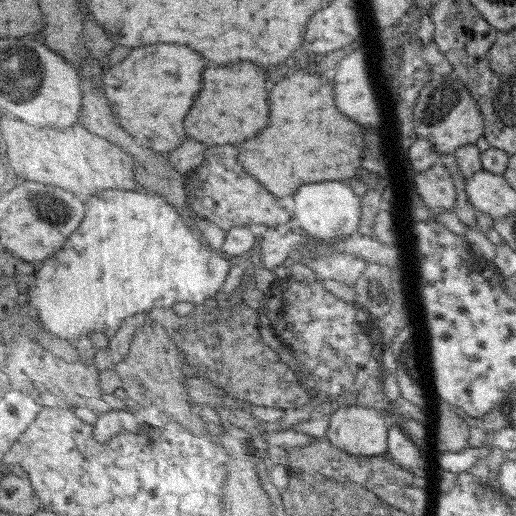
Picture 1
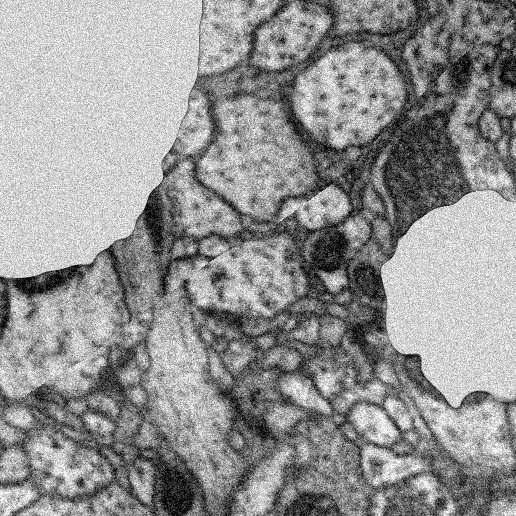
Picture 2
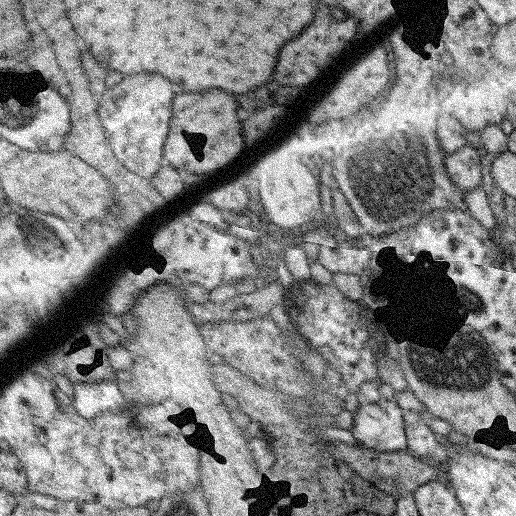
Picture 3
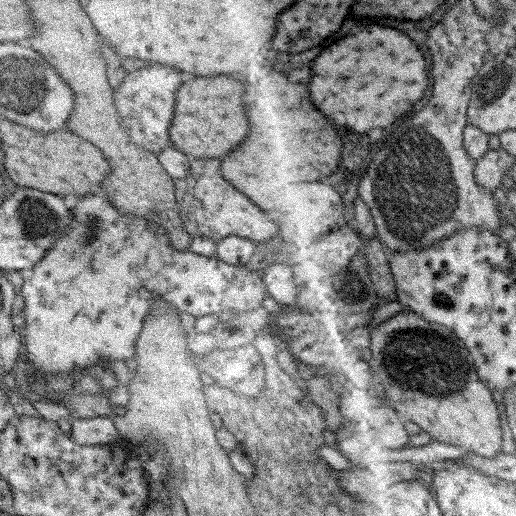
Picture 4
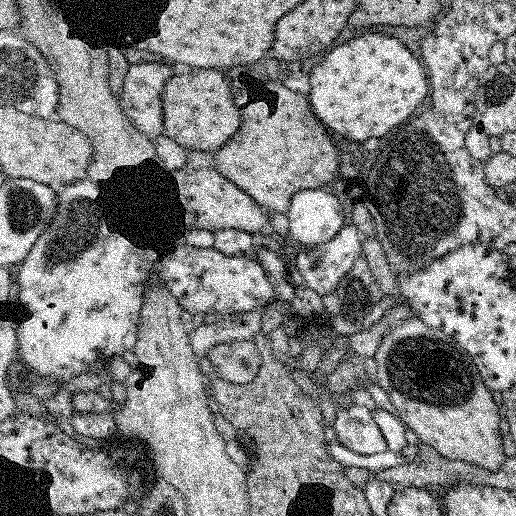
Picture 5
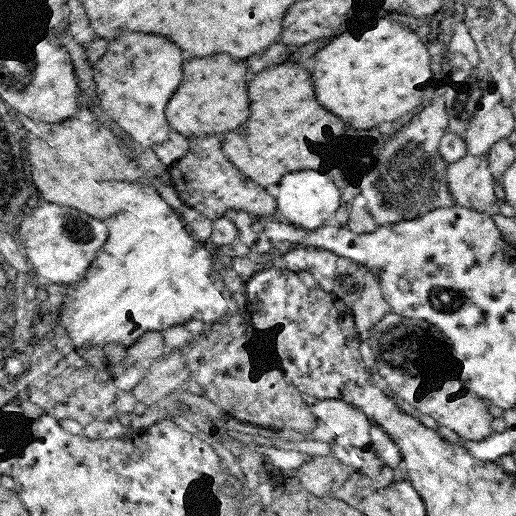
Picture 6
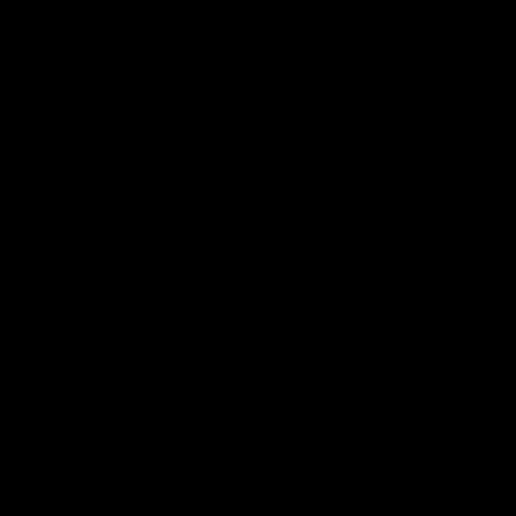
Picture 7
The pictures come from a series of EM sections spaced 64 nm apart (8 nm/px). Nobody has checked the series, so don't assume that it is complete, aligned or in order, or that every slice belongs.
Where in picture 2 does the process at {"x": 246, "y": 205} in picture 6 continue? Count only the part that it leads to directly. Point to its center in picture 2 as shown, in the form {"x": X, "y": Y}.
{"x": 199, "y": 213}

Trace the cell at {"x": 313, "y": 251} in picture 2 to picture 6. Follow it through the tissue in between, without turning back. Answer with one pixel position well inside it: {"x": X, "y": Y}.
{"x": 324, "y": 265}

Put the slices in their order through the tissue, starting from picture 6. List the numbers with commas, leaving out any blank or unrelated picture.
6, 1, 3, 4, 5, 2

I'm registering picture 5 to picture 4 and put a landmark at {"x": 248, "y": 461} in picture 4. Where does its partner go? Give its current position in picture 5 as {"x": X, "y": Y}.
{"x": 246, "y": 453}

